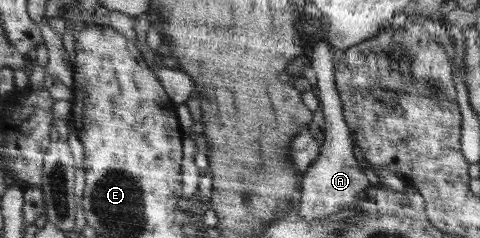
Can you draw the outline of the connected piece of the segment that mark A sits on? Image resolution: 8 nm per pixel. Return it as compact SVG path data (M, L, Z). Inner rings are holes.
M325 37L310 46L307 62L317 75L317 87L320 93L319 106L325 118L325 140L317 158L307 167L301 176L301 202L298 219L305 222L320 222L329 215L342 211L346 206L353 207L363 191L371 187L358 161L354 157L351 131L347 126L343 105L335 84L335 65L333 55L336 49Z

